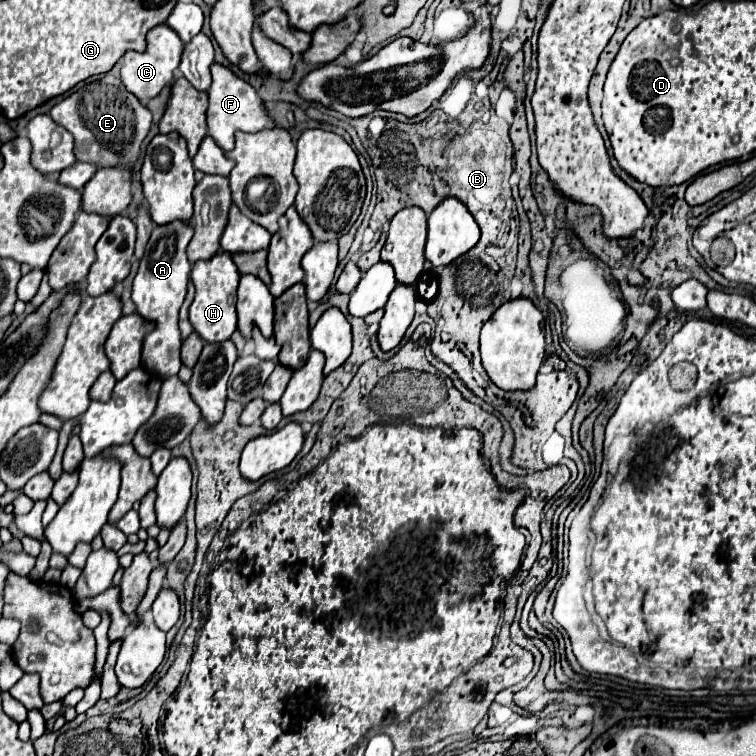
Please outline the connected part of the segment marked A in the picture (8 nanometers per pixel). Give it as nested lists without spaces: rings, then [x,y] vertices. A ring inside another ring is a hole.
[[[173,220],[171,224],[155,226],[153,234],[147,242],[143,260],[139,264],[139,272],[133,280],[133,302],[137,306],[137,312],[147,318],[155,320],[155,330],[149,332],[143,340],[143,366],[153,376],[165,380],[167,376],[175,376],[181,368],[181,336],[179,336],[179,308],[187,294],[189,274],[191,274],[191,262],[187,258],[187,244],[193,236],[193,226],[183,220]]]

